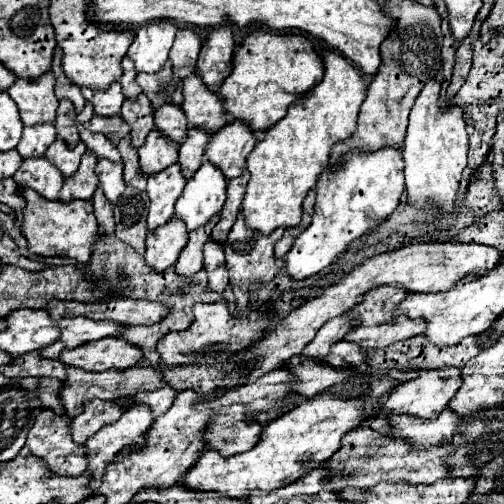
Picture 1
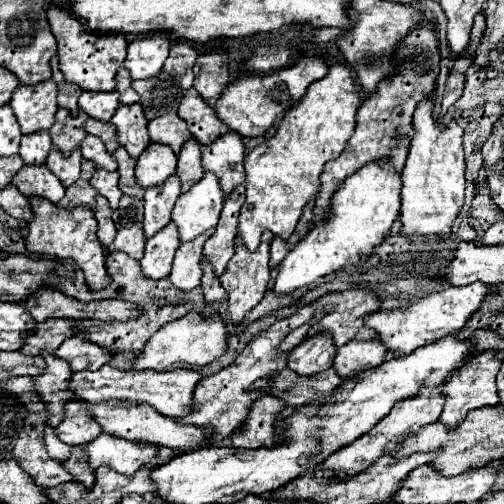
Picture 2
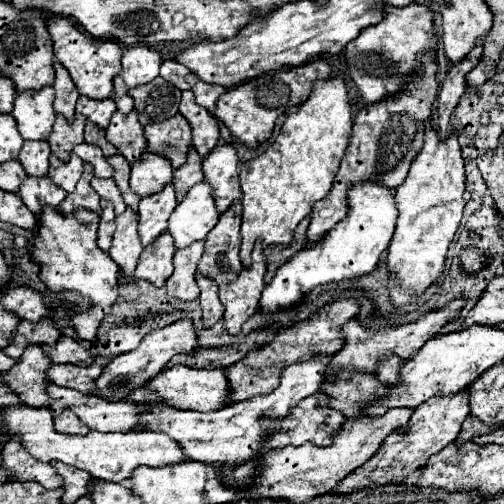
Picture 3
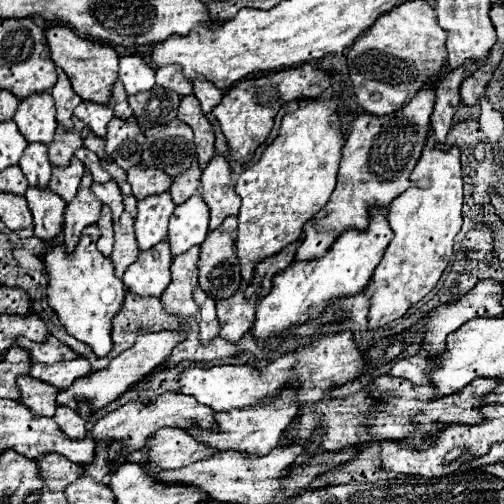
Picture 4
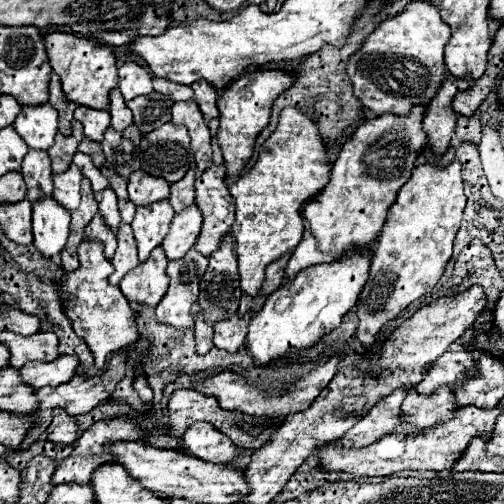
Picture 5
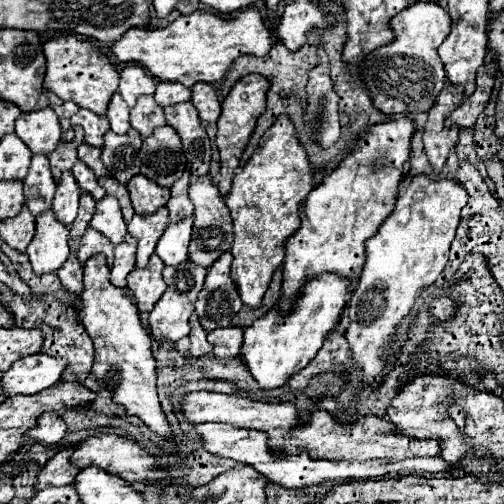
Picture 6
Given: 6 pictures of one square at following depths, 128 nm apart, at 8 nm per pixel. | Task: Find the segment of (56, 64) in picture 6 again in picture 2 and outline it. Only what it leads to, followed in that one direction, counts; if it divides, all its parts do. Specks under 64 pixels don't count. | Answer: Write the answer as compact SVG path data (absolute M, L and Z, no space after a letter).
M52 6L48 10L48 22L58 42L58 58L60 58L60 70L64 78L82 90L96 90L96 92L108 92L116 88L116 72L126 60L126 36L122 34L94 34L90 32L74 14Z

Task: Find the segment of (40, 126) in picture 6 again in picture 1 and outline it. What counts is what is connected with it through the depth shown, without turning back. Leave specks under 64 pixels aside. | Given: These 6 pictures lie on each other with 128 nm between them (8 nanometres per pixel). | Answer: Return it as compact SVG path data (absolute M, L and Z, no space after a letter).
M46 72L36 80L18 78L10 88L8 94L16 102L20 110L20 118L26 126L54 122L58 98L54 94L54 74Z

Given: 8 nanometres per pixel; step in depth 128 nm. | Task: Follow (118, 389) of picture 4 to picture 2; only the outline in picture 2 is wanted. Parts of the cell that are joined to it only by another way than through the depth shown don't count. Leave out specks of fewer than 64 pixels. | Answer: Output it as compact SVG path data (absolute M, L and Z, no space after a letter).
M190 310L184 318L168 322L162 326L144 346L144 352L134 360L136 370L168 370L176 362L206 366L218 360L228 348L228 328L222 318L214 312L212 316L202 316L196 310Z

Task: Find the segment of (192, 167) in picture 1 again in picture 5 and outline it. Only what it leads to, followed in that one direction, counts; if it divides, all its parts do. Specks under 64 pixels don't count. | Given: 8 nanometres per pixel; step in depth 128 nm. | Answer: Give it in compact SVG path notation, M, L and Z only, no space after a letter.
M188 170L182 180L178 180L176 184L172 184L172 190L170 190L170 198L168 200L170 200L170 204L172 204L172 208L176 212L182 212L182 208L186 208L188 204L194 202L194 194L196 194L194 180L196 180L194 170Z

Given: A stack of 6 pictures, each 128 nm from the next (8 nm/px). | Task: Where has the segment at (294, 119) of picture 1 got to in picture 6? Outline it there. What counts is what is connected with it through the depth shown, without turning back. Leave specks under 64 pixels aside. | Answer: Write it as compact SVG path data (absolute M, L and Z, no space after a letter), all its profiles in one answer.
M280 114L276 122L264 132L254 156L234 176L232 190L226 196L226 206L234 220L232 244L232 280L246 306L258 308L264 292L272 280L274 270L284 260L286 240L300 228L300 204L314 188L314 170L308 152L300 146L300 138L288 114Z

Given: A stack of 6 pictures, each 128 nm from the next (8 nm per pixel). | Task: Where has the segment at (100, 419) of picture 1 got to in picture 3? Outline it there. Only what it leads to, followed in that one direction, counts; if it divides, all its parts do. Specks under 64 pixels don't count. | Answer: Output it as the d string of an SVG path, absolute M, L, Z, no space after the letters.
M64 410L62 414L58 414L54 418L54 424L56 424L56 432L62 432L62 434L88 434L90 428L72 412L72 410Z

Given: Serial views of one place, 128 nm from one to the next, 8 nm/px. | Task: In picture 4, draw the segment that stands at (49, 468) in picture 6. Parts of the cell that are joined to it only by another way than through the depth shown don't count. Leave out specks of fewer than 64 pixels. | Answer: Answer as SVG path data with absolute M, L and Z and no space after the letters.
M166 392L162 396L158 396L154 402L150 404L140 404L140 402L128 402L124 406L120 406L118 410L106 414L104 418L100 418L94 428L92 434L96 438L96 458L90 466L84 466L84 476L92 476L94 480L102 480L104 476L114 472L114 464L108 460L108 444L112 440L124 444L124 452L134 452L144 448L144 444L148 442L148 438L164 426L176 426L176 428L190 428L192 420L198 420L200 428L216 428L214 422L214 410L204 408L204 404L198 404L196 400L192 400L192 396L184 396L178 392Z

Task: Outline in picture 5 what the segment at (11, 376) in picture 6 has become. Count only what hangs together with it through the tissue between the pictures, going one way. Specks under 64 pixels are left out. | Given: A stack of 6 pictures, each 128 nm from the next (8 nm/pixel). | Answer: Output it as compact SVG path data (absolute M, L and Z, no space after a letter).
M60 356L52 362L28 362L20 368L20 374L26 384L40 390L44 386L60 386L72 380L78 364L80 360L76 356Z

